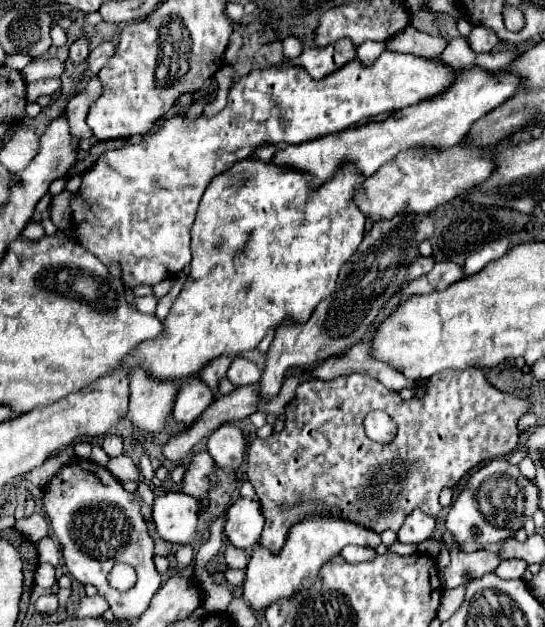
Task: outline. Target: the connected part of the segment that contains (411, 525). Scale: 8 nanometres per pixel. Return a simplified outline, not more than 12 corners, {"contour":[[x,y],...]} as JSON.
{"contour":[[413,511],[397,531],[401,543],[433,539],[435,519]]}

